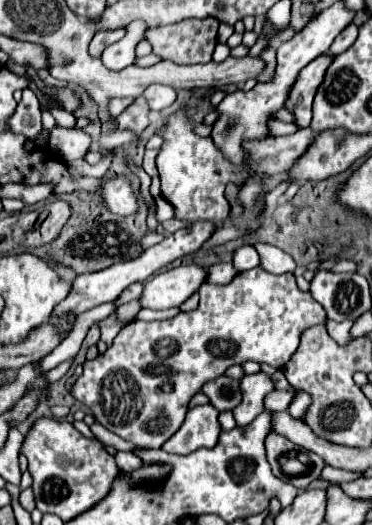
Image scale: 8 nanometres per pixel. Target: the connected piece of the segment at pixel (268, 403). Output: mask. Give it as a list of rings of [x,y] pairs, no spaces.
[[[271,391],[265,395],[263,403],[267,411],[285,411],[293,399],[291,391]]]

